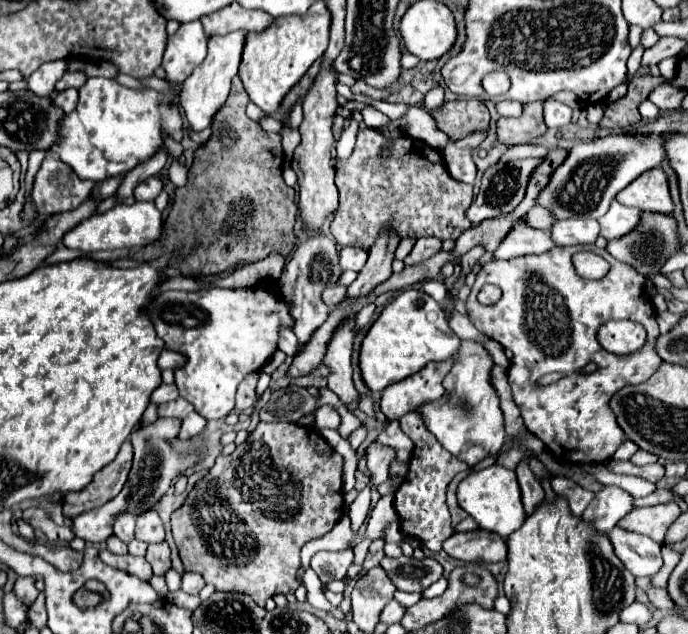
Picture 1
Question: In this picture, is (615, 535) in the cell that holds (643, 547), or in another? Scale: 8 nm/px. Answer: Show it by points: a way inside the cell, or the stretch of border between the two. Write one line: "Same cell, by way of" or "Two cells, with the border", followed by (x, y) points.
Same cell, by way of (630, 537)

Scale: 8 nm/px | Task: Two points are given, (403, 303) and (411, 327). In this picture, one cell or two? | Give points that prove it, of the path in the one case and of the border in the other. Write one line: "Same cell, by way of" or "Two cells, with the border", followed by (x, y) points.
Same cell, by way of (418, 324)

